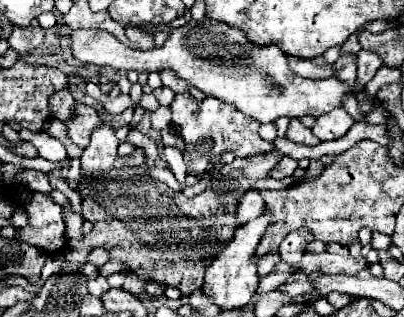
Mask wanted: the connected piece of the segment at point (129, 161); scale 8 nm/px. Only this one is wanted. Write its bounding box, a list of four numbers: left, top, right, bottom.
[115,148,145,168]

